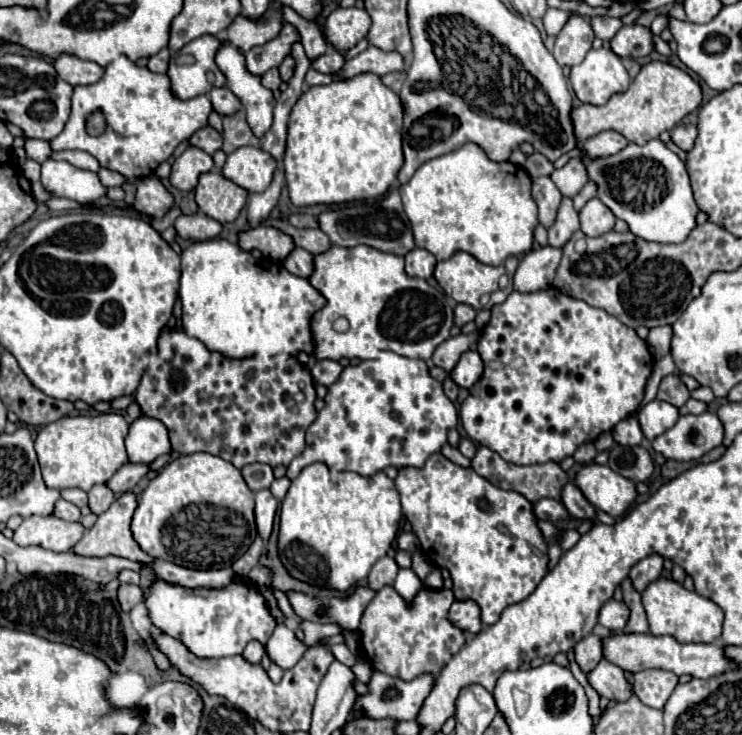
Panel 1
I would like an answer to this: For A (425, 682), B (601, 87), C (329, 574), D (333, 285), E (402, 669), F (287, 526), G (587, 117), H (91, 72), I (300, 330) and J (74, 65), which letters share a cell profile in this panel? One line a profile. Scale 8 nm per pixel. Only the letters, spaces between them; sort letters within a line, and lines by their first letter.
A
B
C F
D
E
G
H J
I

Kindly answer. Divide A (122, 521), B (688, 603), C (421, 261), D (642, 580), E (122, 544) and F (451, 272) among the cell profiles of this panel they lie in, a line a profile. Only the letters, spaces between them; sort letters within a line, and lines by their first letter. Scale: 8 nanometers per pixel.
A E
B
C
D
F

